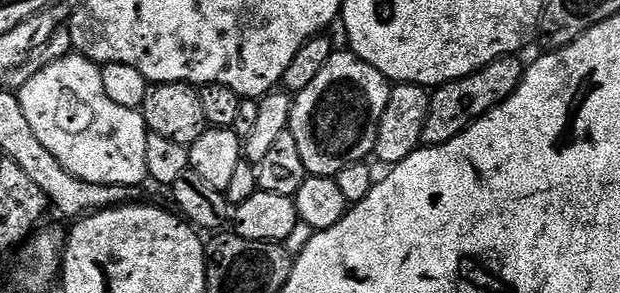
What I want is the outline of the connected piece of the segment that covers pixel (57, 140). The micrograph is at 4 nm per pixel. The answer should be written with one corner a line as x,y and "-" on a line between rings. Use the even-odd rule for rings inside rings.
71,53
65,59
58,59
55,63
47,63
42,66
23,87
17,88
16,94
20,101
20,109
24,109
24,117
28,117
28,125
32,125
32,133
36,133
40,145
44,145
44,149
48,149
48,153
52,153
52,157
56,157
56,161
60,161
60,165
64,165
64,169
68,169
68,173
72,173
72,177
80,177
80,181
88,181
96,185
124,185
135,189
141,188
142,182
144,184
147,182
148,161
144,157
144,149
148,149
146,140
148,132
142,112
141,110
124,109
124,105
116,105
116,101
108,98
108,93
104,93
102,67
99,64
86,59
83,55

